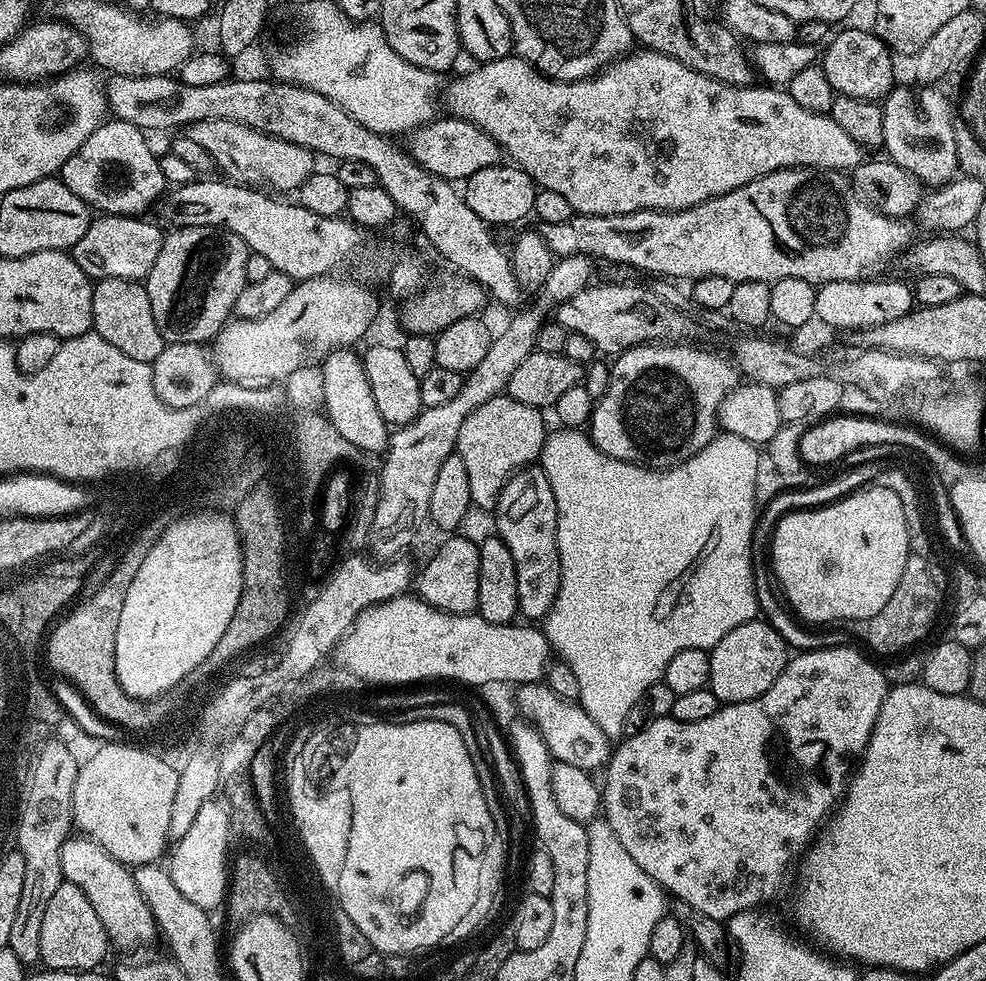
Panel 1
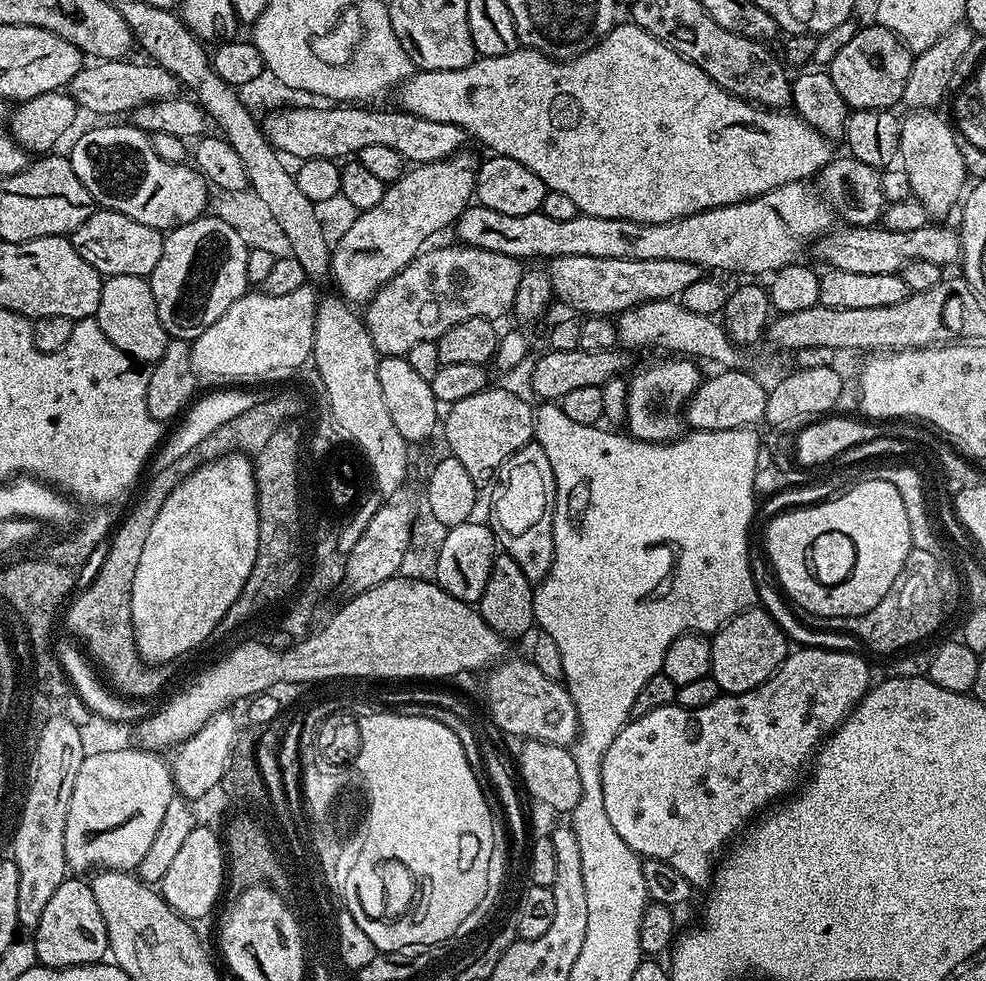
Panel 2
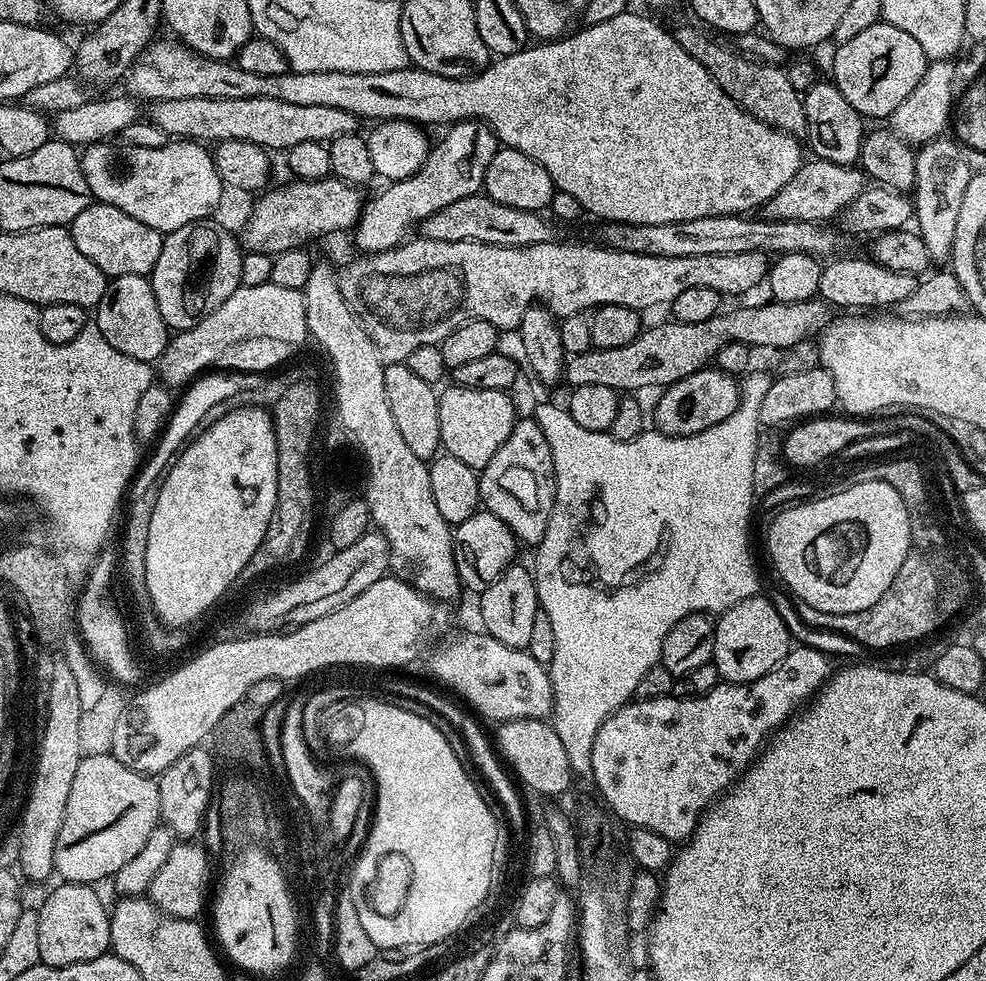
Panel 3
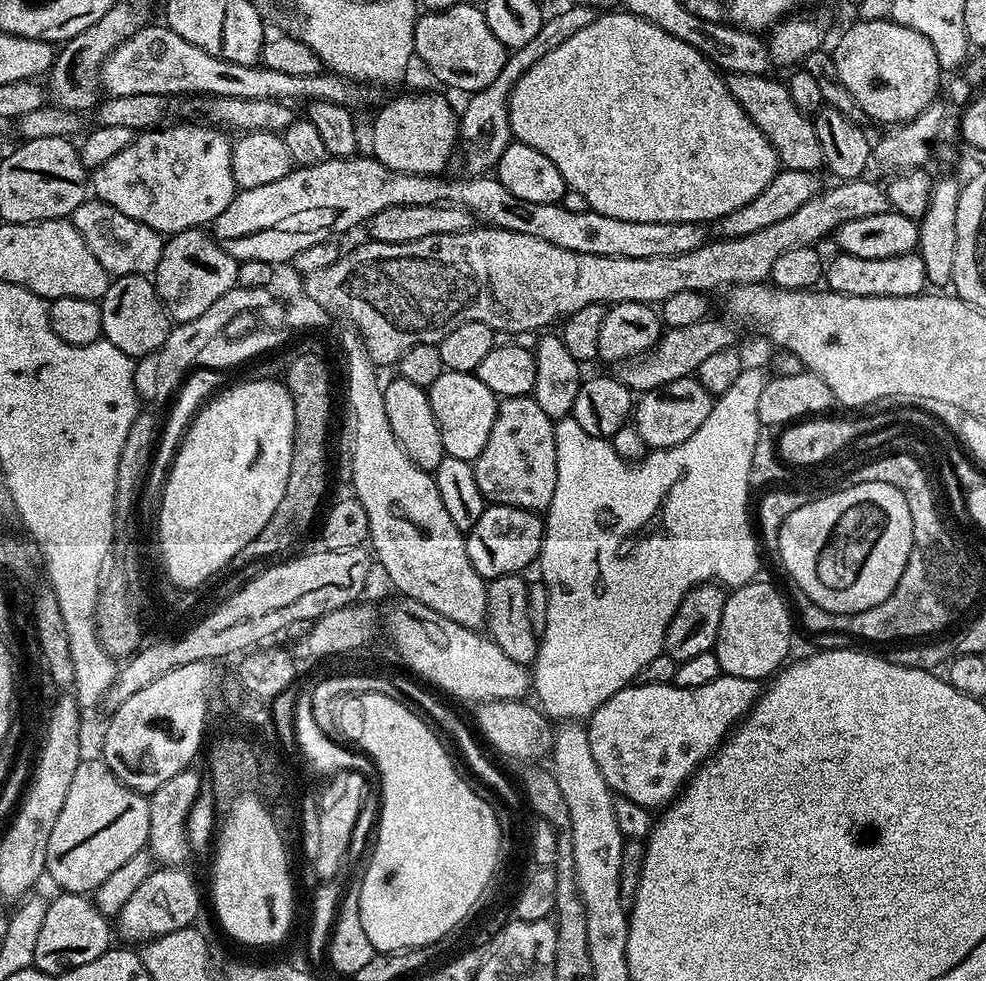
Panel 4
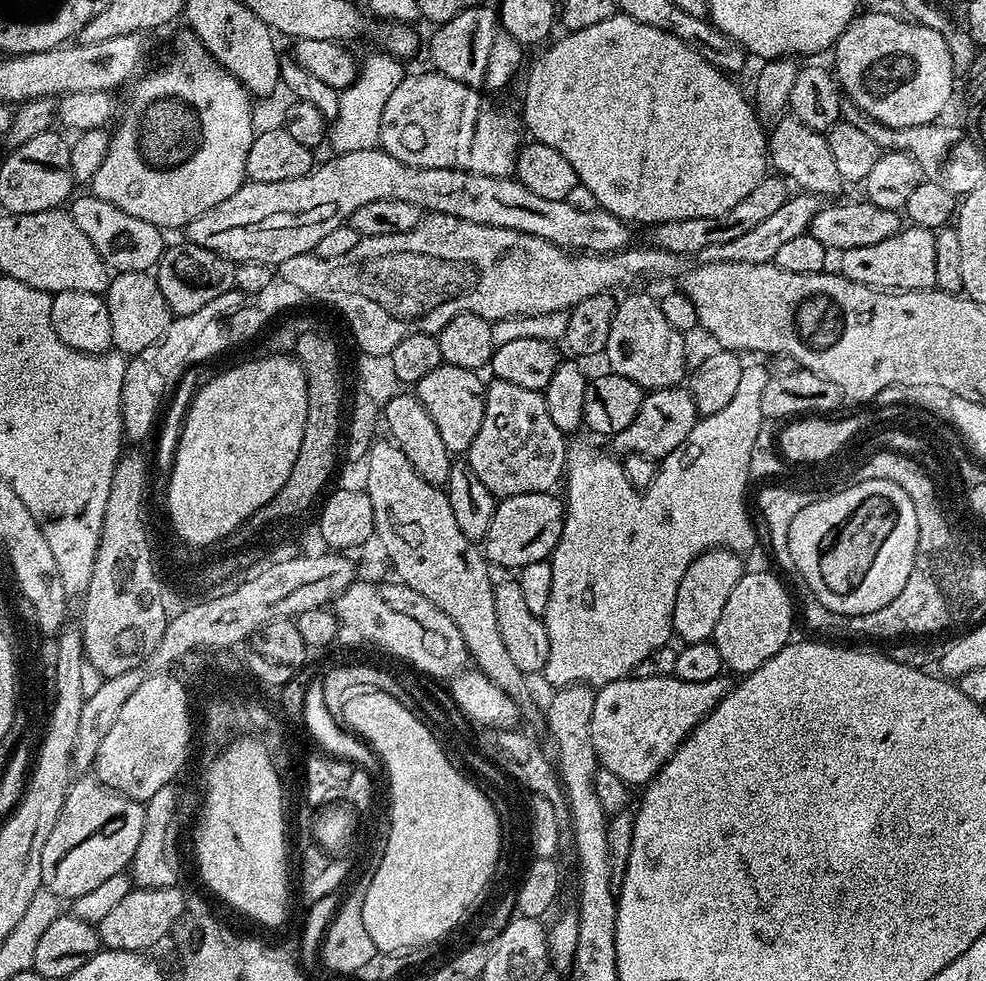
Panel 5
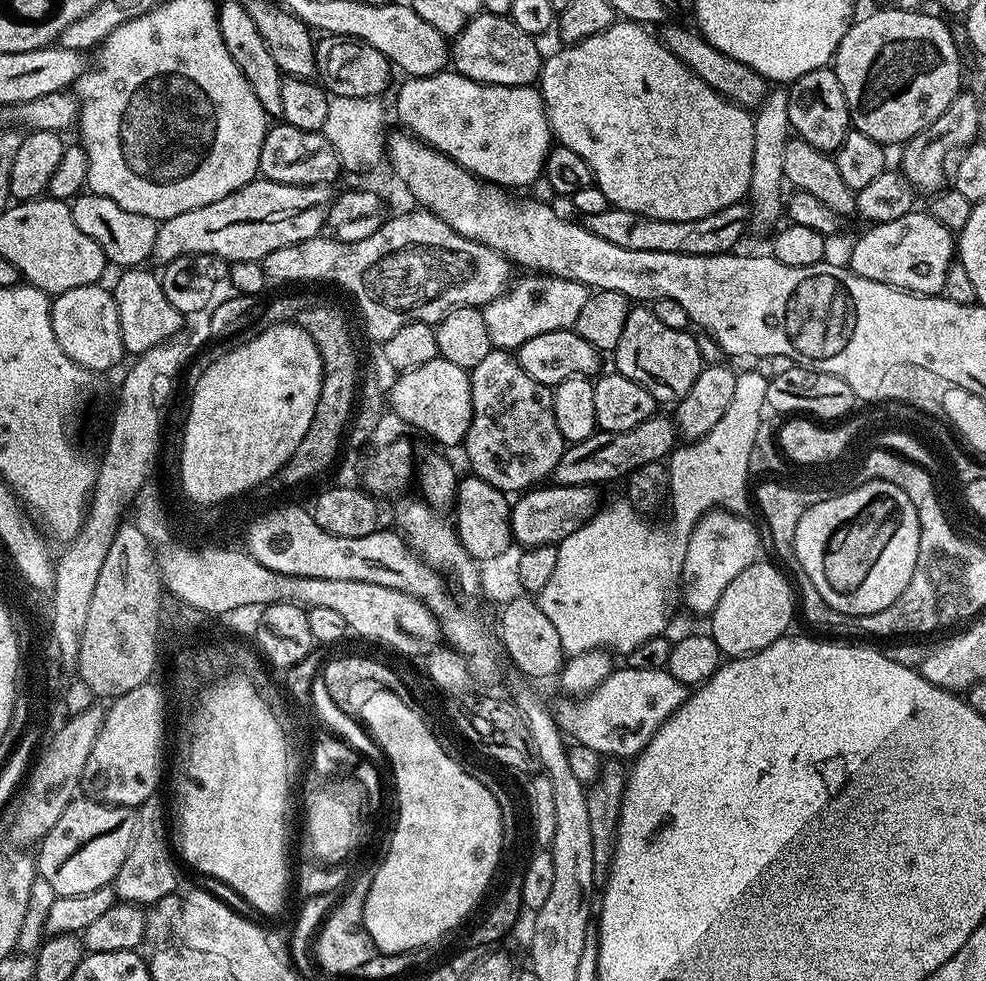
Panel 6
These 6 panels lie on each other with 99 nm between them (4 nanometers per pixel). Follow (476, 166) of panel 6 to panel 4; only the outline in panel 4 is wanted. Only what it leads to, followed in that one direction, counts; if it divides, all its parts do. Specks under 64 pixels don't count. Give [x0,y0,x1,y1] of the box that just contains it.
[371,92,458,176]

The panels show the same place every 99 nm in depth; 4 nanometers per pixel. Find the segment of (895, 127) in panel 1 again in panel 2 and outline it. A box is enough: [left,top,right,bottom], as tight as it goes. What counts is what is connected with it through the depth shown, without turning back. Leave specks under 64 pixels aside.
[899,110,969,217]

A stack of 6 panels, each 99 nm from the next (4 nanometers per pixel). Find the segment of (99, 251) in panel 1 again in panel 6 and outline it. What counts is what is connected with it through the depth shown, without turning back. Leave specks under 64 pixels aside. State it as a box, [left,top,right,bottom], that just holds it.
[71,190,160,269]

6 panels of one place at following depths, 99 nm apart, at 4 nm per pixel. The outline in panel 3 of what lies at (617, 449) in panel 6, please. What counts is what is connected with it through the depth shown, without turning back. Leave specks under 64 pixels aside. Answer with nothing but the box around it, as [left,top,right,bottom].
[650,366,740,436]

